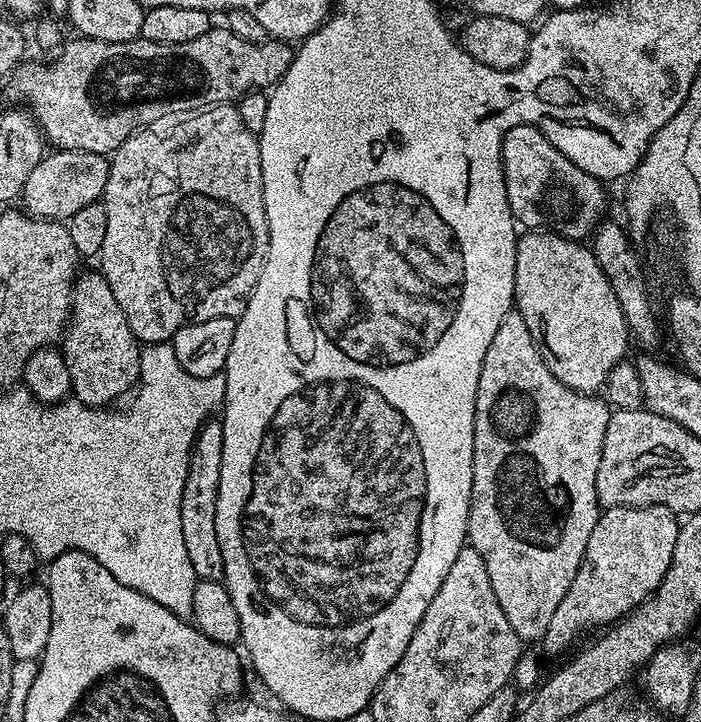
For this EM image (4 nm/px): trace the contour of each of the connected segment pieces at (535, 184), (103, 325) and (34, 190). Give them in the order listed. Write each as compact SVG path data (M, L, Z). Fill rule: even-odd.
M514 124L504 135L502 162L508 210L517 225L525 229L556 232L568 240L584 242L605 215L605 185L586 174L586 170L578 170L578 166L570 162L567 151L560 149L559 152L555 146L534 124Z
M99 270L81 271L72 288L72 314L68 318L68 326L62 337L62 351L66 370L70 370L72 379L71 395L91 408L103 408L117 403L119 396L131 393L140 379L140 353L142 345L126 322L126 314L122 314L122 306L118 306L114 294L110 291L110 282L106 282Z
M49 151L42 162L34 166L30 179L26 181L23 211L42 220L67 221L68 217L78 214L82 206L90 206L103 197L107 177L108 160L105 157L93 152Z

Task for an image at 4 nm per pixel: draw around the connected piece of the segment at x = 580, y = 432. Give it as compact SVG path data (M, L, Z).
M511 311L502 318L490 346L486 346L486 358L478 378L476 405L474 406L474 450L472 451L472 500L468 503L468 535L467 543L478 554L482 554L482 562L486 562L486 574L490 574L490 586L494 586L494 598L498 598L498 606L502 606L502 614L514 626L514 634L518 634L521 642L528 640L543 641L546 626L550 626L550 618L554 610L558 610L558 602L566 598L566 590L570 590L570 582L574 582L574 574L578 574L578 566L586 554L586 542L590 542L590 534L594 534L594 526L602 511L596 483L598 482L598 462L602 462L602 442L606 438L606 426L610 422L613 409L607 400L596 394L575 392L567 388L542 362L536 349L534 338L530 338L530 330L526 330L526 322L518 311Z

